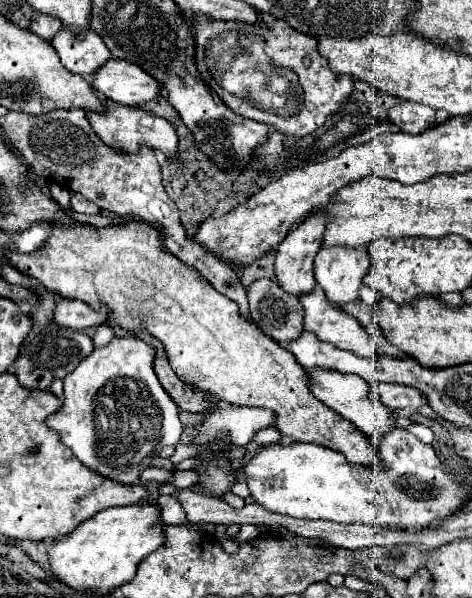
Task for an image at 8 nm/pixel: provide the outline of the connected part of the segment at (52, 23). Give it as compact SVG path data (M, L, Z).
M35 11L33 19L31 19L31 25L29 25L29 29L31 29L35 35L39 35L41 39L47 39L47 41L49 41L61 27L63 27L61 21L53 19L51 15L41 15L39 11Z

